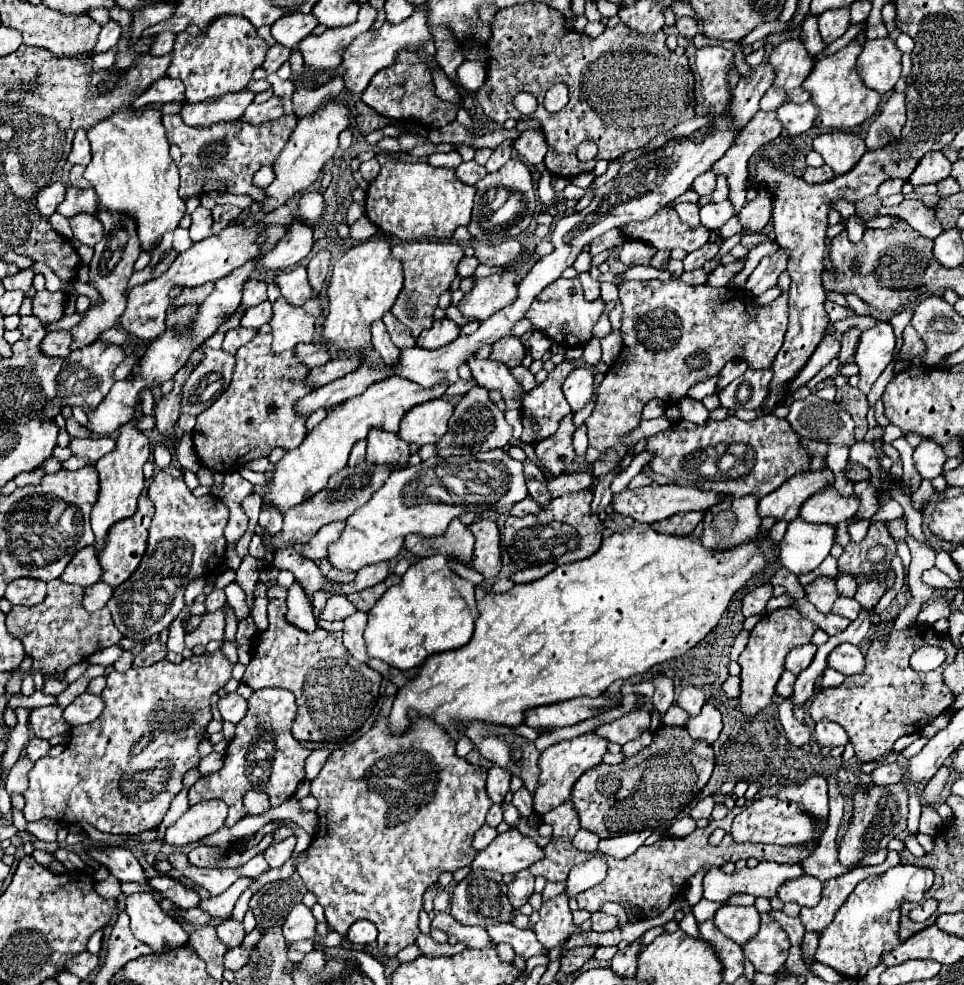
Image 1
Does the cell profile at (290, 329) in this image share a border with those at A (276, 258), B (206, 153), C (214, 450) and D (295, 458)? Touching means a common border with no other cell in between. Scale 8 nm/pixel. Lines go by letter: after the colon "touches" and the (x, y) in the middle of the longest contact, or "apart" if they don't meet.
A: apart
B: apart
C: touches (273, 351)
D: apart

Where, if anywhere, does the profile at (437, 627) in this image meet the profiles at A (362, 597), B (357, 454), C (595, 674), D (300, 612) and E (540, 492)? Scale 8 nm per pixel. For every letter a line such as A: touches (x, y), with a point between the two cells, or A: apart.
A: touches (385, 591)
B: apart
C: touches (462, 645)
D: apart
E: apart

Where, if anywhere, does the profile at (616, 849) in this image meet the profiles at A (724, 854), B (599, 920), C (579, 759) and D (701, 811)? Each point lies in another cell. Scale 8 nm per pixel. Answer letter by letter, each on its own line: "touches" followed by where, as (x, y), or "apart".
A: touches (627, 856)
B: apart
C: apart
D: apart

